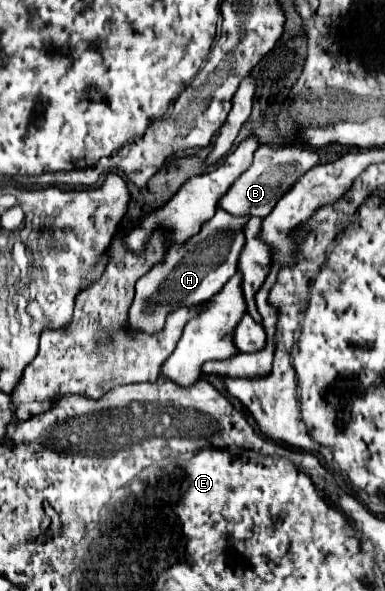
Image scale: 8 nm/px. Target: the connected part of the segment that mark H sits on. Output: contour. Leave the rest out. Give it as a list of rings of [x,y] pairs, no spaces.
[[[217,208],[215,216],[201,226],[201,232],[189,238],[185,246],[173,246],[165,260],[137,282],[137,320],[129,322],[129,330],[145,330],[155,334],[163,328],[169,312],[179,306],[197,306],[217,294],[225,282],[237,272],[237,258],[245,246],[245,224],[251,216],[233,216]]]

